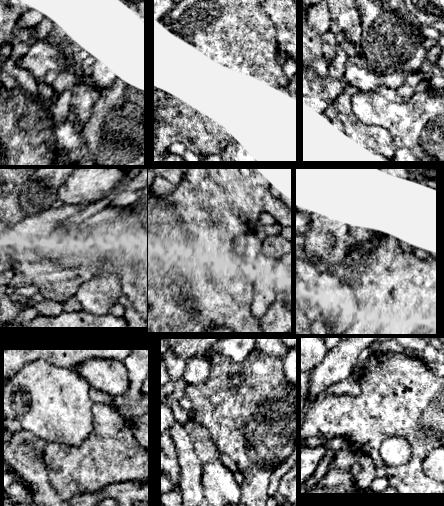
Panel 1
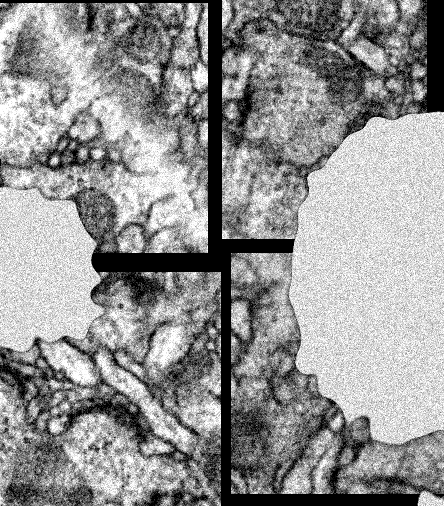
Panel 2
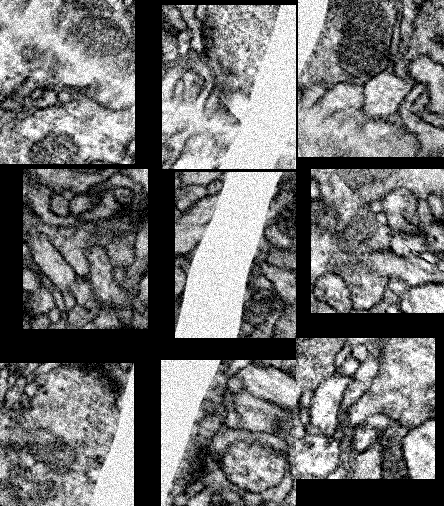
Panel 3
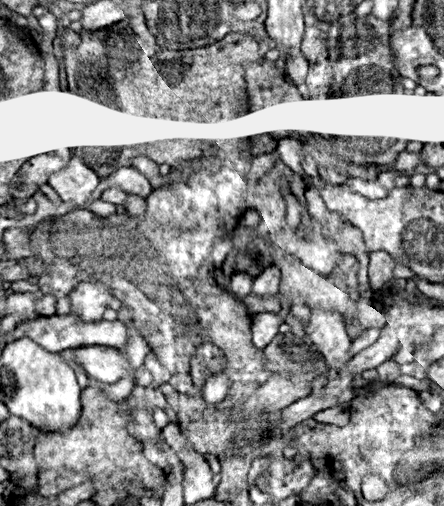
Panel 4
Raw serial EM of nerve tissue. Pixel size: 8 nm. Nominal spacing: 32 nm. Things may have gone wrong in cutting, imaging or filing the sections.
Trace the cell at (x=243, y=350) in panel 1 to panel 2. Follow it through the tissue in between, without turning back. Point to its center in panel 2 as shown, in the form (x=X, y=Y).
(x=283, y=362)

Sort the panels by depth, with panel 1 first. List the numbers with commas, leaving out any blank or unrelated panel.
1, 2, 4, 3

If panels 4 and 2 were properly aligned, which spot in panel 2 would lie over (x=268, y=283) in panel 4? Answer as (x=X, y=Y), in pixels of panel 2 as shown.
(x=239, y=271)

